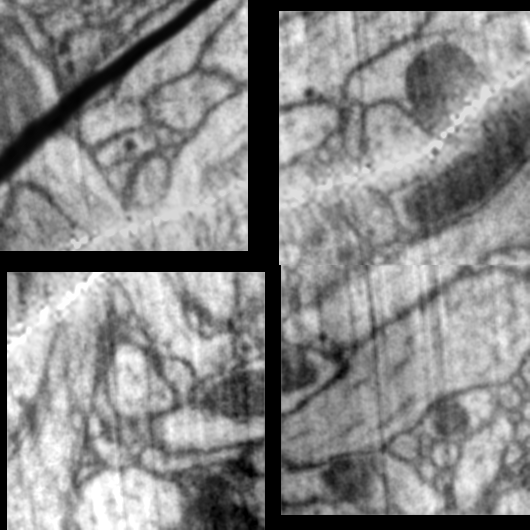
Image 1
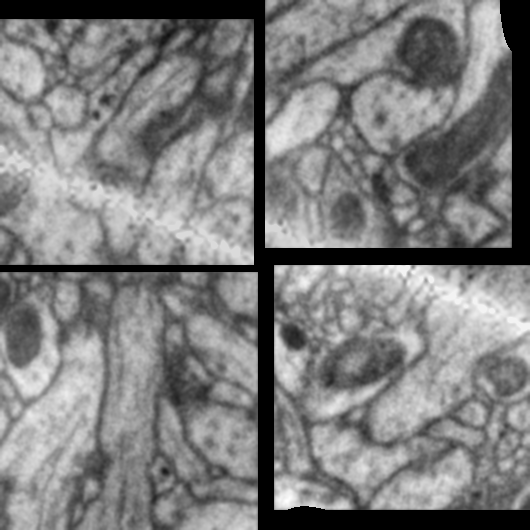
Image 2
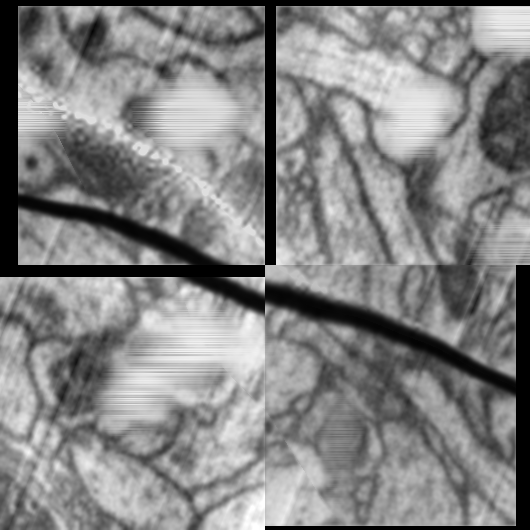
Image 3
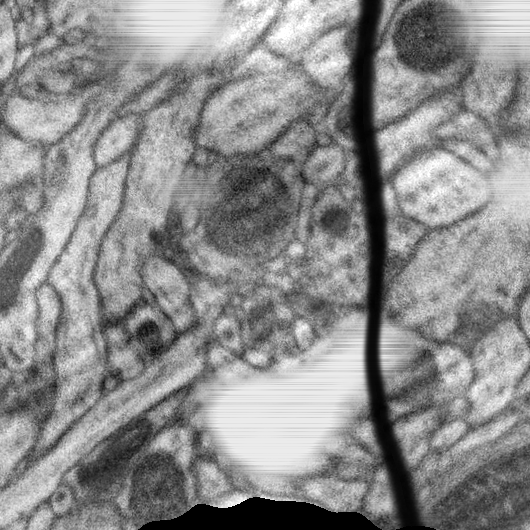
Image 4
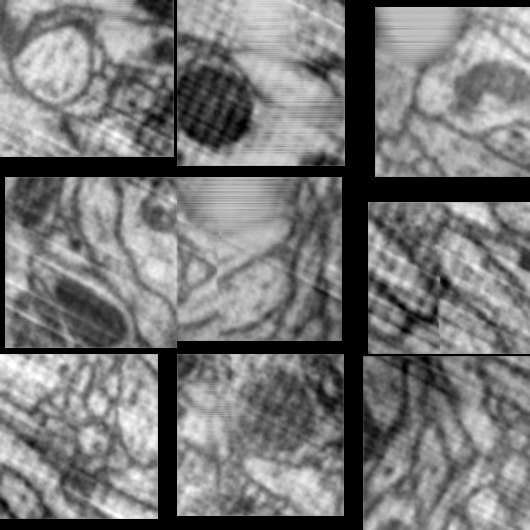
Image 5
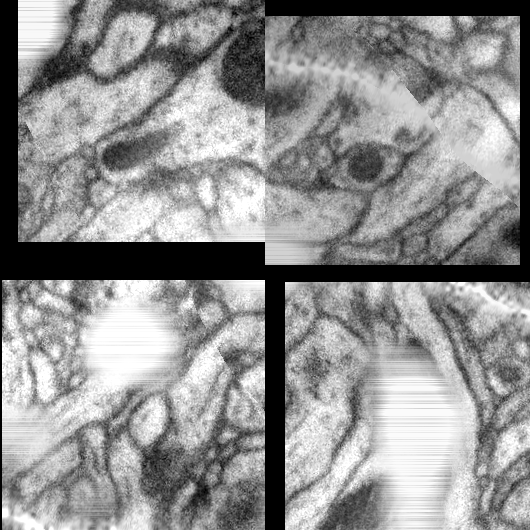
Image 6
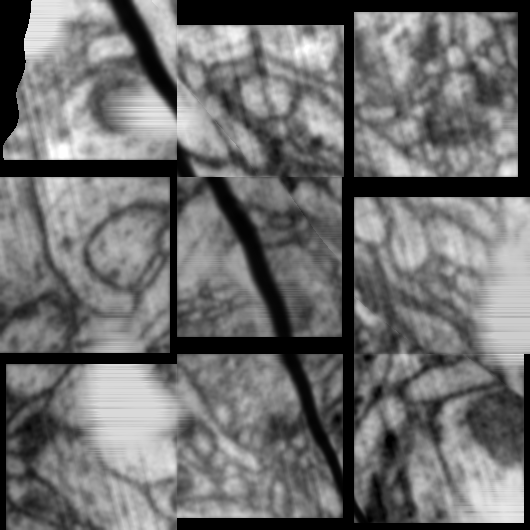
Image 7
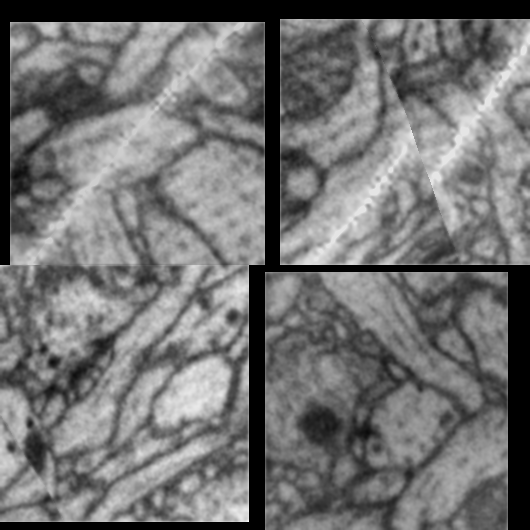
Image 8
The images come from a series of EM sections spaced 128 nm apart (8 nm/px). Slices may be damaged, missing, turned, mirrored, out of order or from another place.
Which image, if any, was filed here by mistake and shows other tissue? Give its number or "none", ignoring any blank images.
none

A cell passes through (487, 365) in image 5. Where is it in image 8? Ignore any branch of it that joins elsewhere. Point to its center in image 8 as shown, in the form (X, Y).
(87, 425)

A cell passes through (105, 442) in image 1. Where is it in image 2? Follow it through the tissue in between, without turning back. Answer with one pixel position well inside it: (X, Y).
(226, 488)

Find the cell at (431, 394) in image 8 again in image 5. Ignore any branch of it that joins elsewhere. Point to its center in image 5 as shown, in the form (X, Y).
(481, 83)

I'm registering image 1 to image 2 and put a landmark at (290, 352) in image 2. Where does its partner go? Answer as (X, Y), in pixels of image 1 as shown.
(216, 365)

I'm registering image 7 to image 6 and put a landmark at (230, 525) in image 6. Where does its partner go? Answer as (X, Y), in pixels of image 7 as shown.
(310, 314)

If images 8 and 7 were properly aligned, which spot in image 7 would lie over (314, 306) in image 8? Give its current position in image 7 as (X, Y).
(235, 285)

